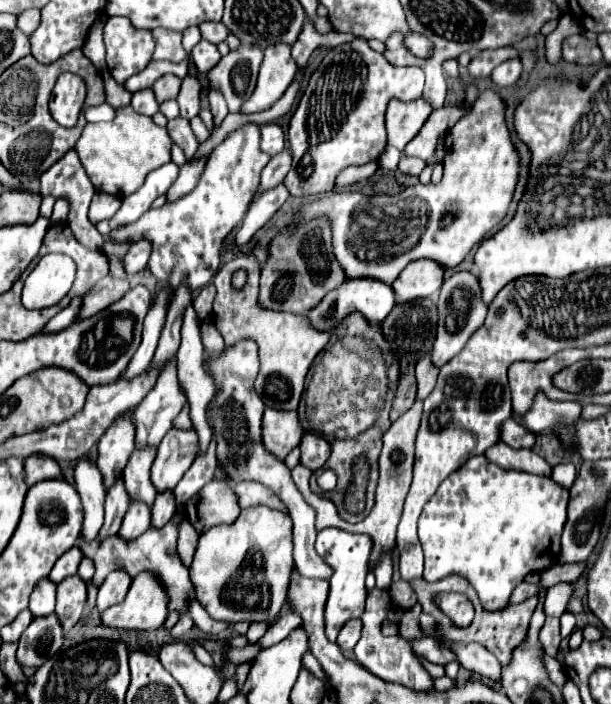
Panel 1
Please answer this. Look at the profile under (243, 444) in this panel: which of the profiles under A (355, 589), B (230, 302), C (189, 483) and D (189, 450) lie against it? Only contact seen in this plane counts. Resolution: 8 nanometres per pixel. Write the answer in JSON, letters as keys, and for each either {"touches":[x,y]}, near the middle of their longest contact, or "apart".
{"A":{"touches":[323,558]},"B":{"touches":[258,366]},"C":{"touches":[216,447]},"D":"apart"}

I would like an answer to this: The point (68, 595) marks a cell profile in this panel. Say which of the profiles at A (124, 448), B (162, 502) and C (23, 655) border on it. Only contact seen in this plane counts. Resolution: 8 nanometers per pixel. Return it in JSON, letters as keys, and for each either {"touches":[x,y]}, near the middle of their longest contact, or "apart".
{"A":"apart","B":"apart","C":{"touches":[58,622]}}

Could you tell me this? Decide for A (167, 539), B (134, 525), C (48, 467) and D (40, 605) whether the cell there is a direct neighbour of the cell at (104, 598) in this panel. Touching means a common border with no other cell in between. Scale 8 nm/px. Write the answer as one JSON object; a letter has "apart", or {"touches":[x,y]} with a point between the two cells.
{"A":{"touches":[116,570]},"B":"apart","C":"apart","D":"apart"}

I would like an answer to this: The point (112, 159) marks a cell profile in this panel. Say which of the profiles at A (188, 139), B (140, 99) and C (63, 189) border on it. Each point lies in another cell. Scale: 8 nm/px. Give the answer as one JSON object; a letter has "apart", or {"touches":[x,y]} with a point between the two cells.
{"A":{"touches":[169,135]},"B":{"touches":[139,113]},"C":{"touches":[84,170]}}

